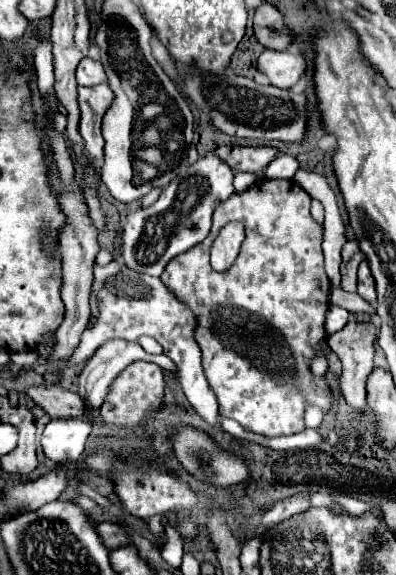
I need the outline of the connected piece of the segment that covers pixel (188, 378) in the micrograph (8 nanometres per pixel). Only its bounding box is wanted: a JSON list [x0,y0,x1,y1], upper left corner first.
[67,264,219,426]

